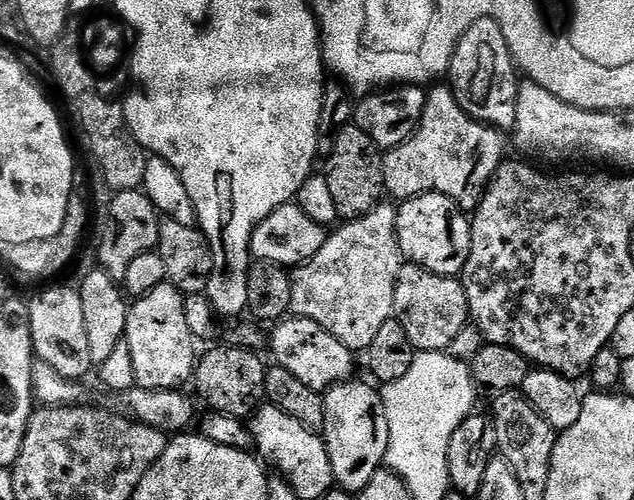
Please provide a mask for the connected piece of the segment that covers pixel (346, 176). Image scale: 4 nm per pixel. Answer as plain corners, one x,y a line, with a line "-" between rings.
356,124
340,127
333,139
333,151
327,156
329,167
323,170
327,184
331,184
331,196
335,199
338,219
352,220
367,216
375,207
382,205
386,197
385,177
383,176
383,164
385,159
381,147
377,146
367,132
363,132

